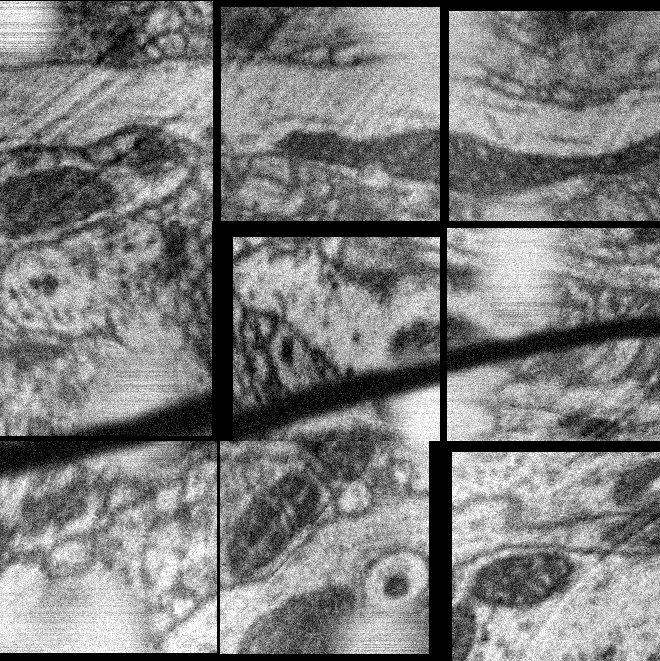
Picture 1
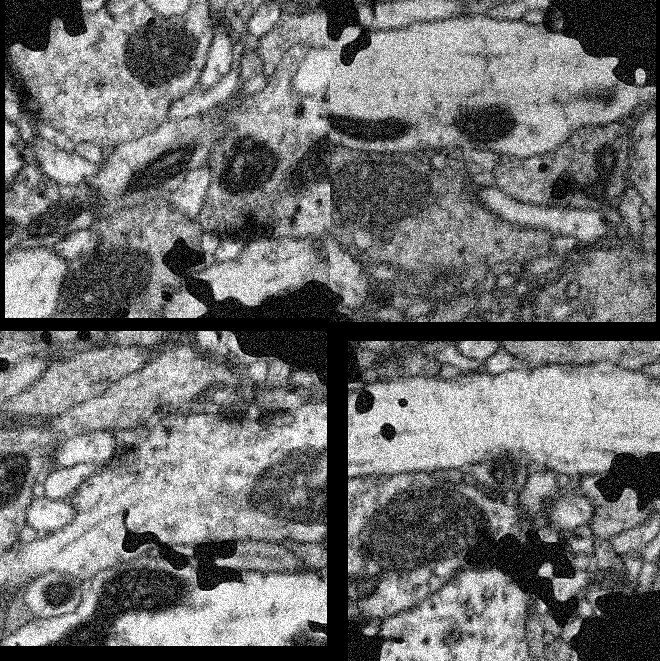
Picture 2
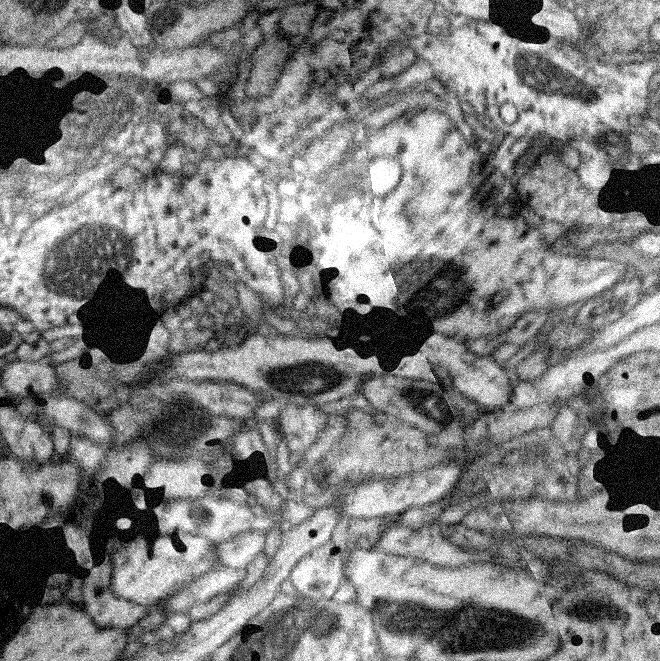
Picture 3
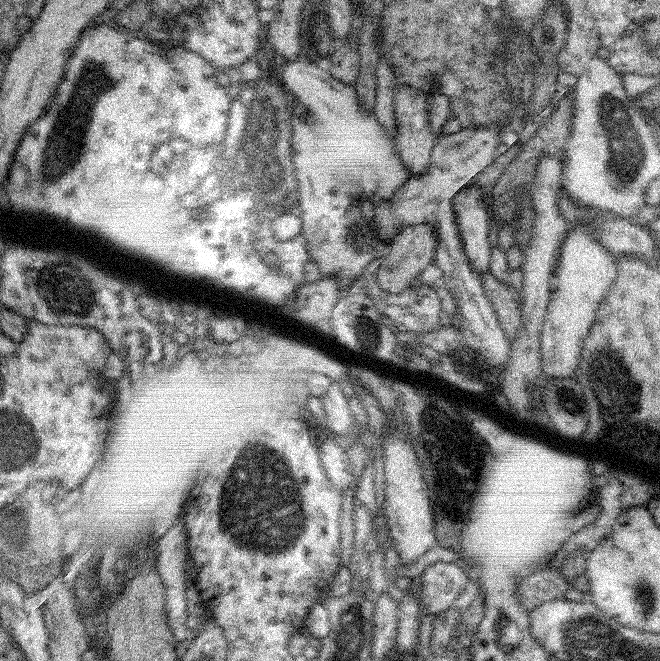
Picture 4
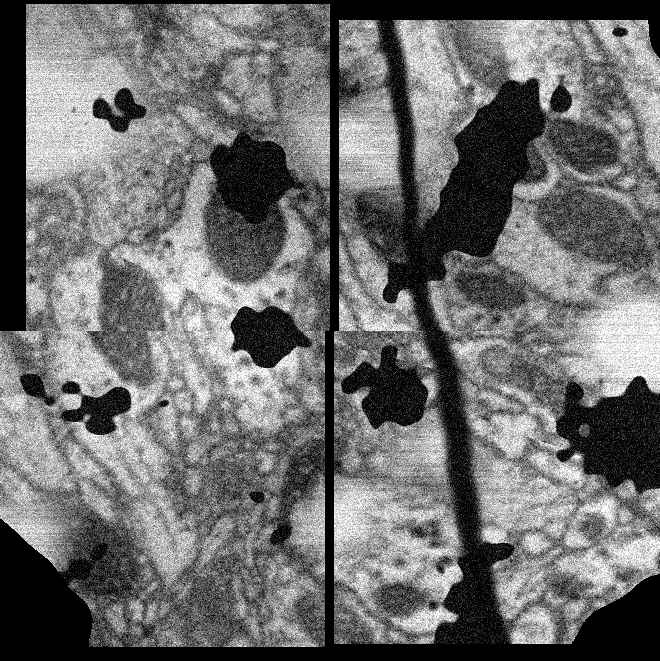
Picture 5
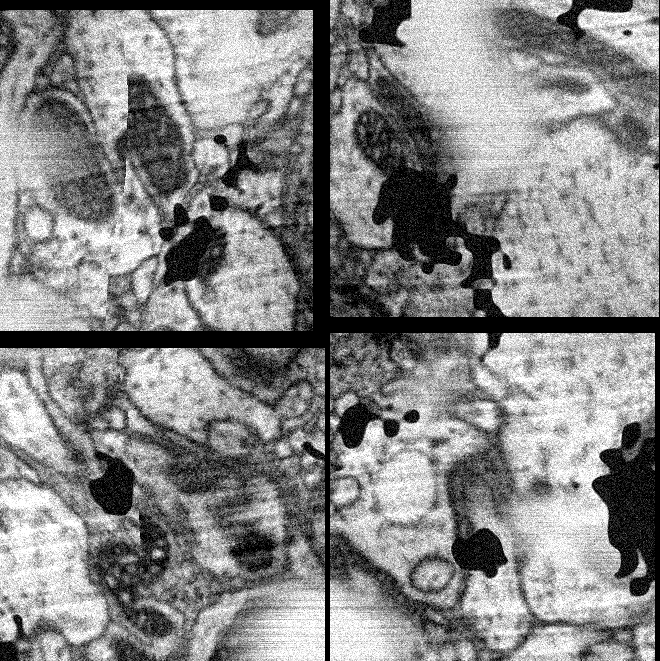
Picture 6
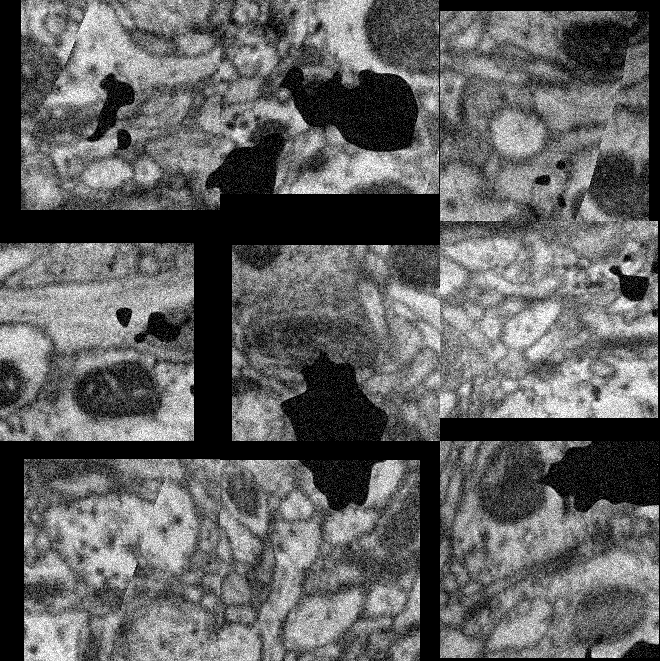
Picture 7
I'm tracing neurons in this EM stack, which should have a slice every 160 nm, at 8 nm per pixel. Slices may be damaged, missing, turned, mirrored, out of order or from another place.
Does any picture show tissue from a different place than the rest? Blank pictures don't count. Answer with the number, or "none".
6

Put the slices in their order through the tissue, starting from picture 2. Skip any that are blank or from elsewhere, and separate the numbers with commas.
2, 1, 5, 7, 3, 4

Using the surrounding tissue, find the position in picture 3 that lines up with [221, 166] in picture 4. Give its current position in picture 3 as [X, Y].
[544, 209]

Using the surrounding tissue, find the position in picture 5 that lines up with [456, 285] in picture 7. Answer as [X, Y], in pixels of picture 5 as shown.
[146, 509]

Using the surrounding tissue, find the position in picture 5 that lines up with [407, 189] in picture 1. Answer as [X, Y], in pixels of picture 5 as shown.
[178, 330]

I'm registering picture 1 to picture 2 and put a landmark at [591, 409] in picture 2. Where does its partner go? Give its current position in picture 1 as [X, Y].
[259, 100]

